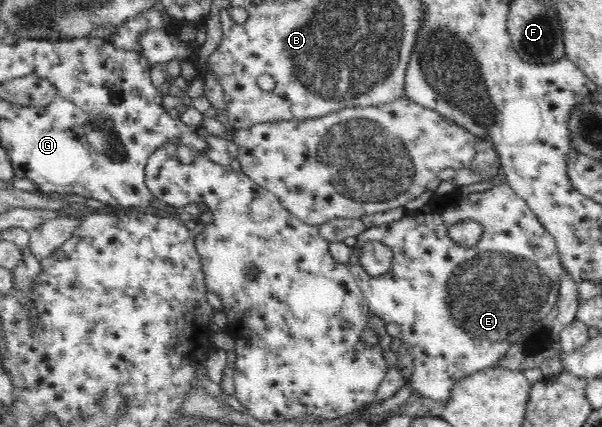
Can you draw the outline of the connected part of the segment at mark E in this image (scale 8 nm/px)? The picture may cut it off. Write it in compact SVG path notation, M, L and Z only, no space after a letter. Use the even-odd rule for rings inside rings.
M499 181L495 183L492 189L487 191L481 191L479 193L467 193L459 192L457 188L452 188L450 192L444 196L435 196L433 200L425 204L421 209L415 210L413 213L407 213L403 219L395 221L393 223L387 223L379 227L366 228L363 233L357 236L357 242L351 248L351 259L349 259L349 272L355 278L355 282L358 283L361 292L364 294L365 300L369 311L373 315L377 315L386 324L397 323L402 328L403 343L407 343L409 350L415 354L414 370L408 377L408 386L411 388L411 392L415 395L423 396L423 398L433 399L435 402L439 402L441 406L445 407L449 404L451 399L451 393L454 391L453 387L463 381L465 377L473 375L473 373L481 371L488 367L495 367L495 362L507 351L508 345L511 342L515 342L517 337L521 336L525 329L531 327L535 323L539 323L544 316L549 315L551 310L557 305L560 293L560 277L563 271L563 267L560 264L559 252L556 248L556 241L552 235L545 229L545 226L538 220L536 215L530 210L527 202L521 199L508 183ZM467 218L473 218L479 223L483 224L483 239L477 243L477 247L471 247L471 249L465 249L461 245L455 245L451 239L447 239L447 228L450 225L456 224L466 220ZM369 240L377 240L386 246L391 247L393 250L393 264L391 270L384 275L373 277L363 269L363 265L359 263L359 257L357 254L364 246L365 242Z

